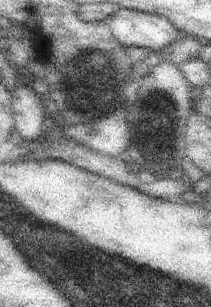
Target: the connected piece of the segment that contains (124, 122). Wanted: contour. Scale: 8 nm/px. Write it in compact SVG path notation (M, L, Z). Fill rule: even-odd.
M120 105L120 109L89 124L67 125L65 132L69 138L101 154L126 158L125 151L130 141L128 121L128 109L126 105Z

